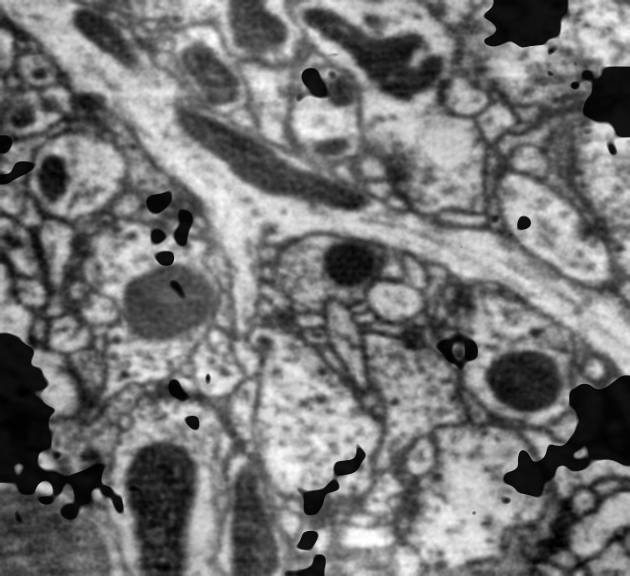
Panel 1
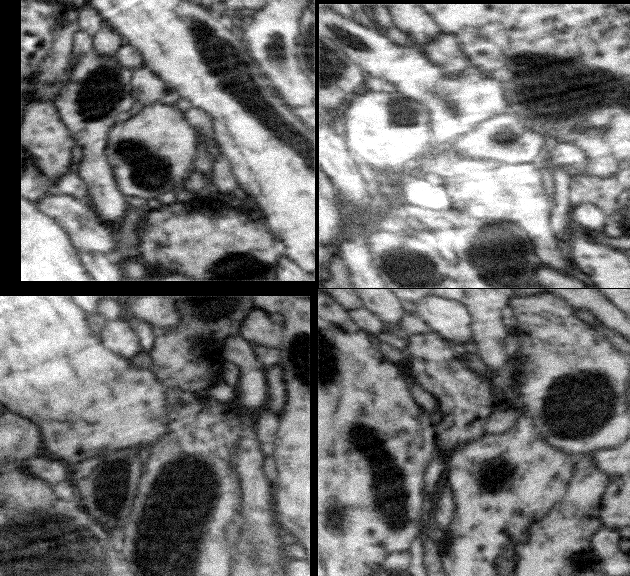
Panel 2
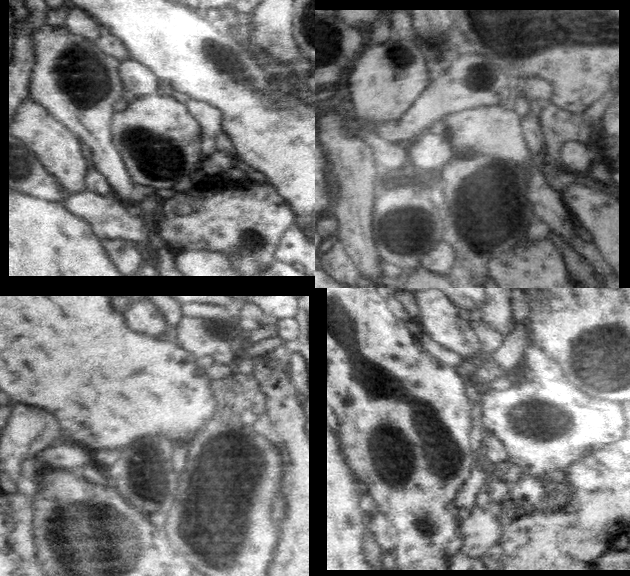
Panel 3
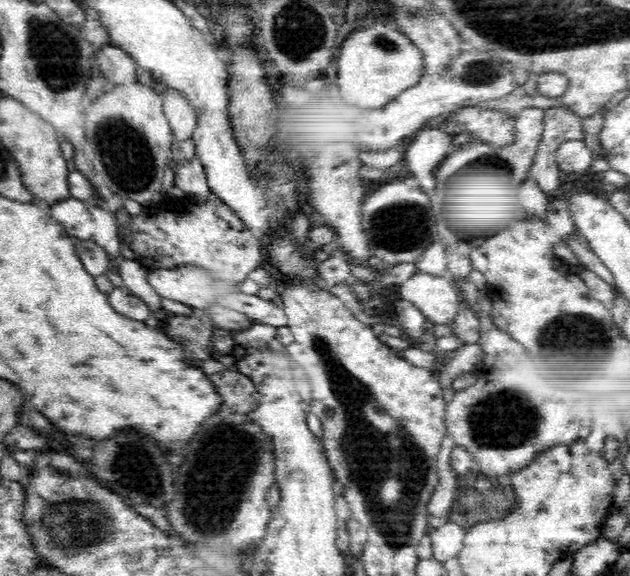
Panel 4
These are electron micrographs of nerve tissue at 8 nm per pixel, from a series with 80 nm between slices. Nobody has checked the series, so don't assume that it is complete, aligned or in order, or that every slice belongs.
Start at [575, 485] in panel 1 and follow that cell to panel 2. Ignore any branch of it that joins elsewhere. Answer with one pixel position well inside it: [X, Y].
[623, 505]

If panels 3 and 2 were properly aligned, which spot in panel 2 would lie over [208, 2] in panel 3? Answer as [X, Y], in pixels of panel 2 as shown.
[218, 4]

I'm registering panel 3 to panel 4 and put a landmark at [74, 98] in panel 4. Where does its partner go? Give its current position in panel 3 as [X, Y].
[99, 108]

